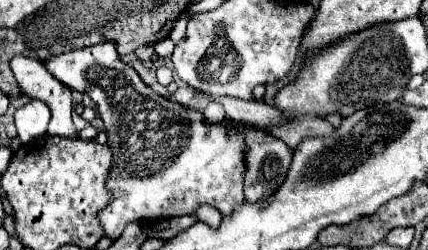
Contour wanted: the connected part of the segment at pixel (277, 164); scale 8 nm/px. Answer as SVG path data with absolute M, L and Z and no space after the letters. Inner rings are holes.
M242 131L246 145L250 147L248 155L246 155L246 173L244 173L244 197L246 201L260 201L266 199L268 195L272 195L276 191L276 187L284 181L284 175L290 167L292 161L292 149L282 141L276 139L264 131Z

